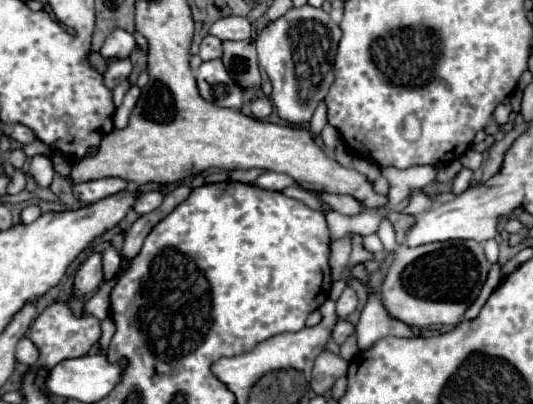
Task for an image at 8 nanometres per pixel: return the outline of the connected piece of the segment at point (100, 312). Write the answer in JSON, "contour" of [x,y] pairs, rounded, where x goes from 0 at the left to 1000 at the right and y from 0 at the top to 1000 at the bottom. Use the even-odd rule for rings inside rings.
{"contour":[[[216,686],[201,700],[189,705],[189,715],[178,725],[178,735],[171,735],[159,760],[156,760],[156,780],[174,780],[182,790],[197,790],[205,780],[205,725],[208,710],[216,705]]]}

